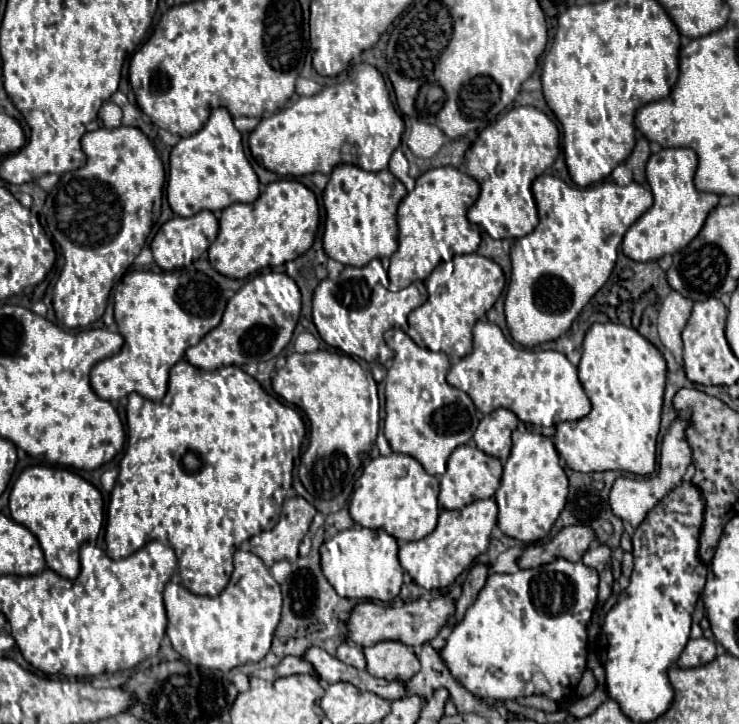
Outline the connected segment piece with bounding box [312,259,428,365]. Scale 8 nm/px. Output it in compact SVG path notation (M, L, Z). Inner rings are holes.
M372 259L370 263L364 267L346 267L336 279L324 279L314 291L312 321L324 343L344 351L350 357L378 361L384 365L394 357L392 349L384 343L384 331L390 327L404 327L406 317L428 299L428 293L423 282L414 282L406 289L392 293L388 290L388 274L381 260Z

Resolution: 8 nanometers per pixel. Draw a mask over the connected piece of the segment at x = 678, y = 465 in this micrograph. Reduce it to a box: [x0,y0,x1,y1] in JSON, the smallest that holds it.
[610,417,692,527]

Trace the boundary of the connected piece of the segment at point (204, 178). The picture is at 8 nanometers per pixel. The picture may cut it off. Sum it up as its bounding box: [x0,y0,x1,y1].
[166,107,260,217]

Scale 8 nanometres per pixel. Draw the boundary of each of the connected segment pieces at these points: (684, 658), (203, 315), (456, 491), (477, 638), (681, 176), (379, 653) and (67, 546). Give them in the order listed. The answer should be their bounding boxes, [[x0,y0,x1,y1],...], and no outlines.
[[678,637,716,669],[90,269,226,401],[440,443,502,509],[440,559,598,701],[622,149,720,261],[364,641,420,683],[10,465,104,581]]

